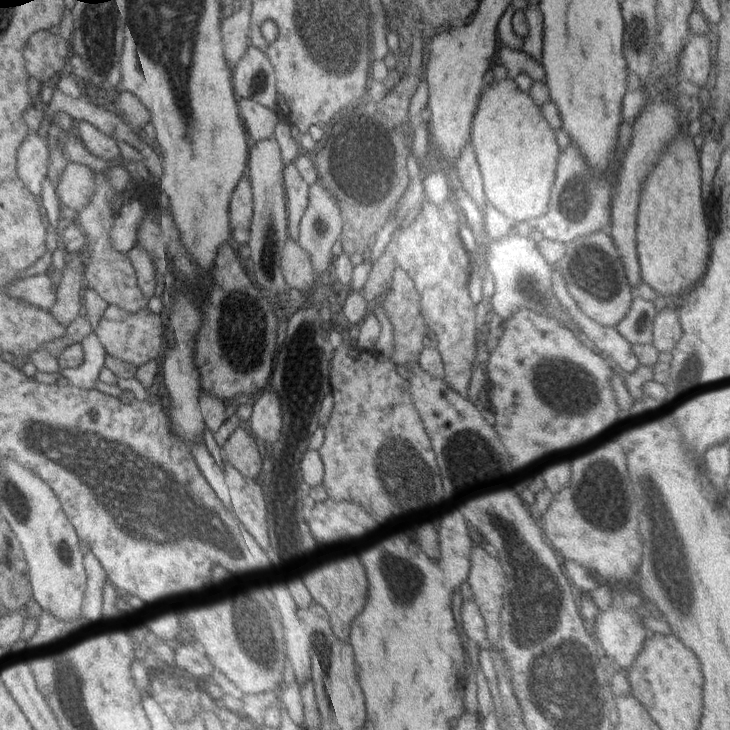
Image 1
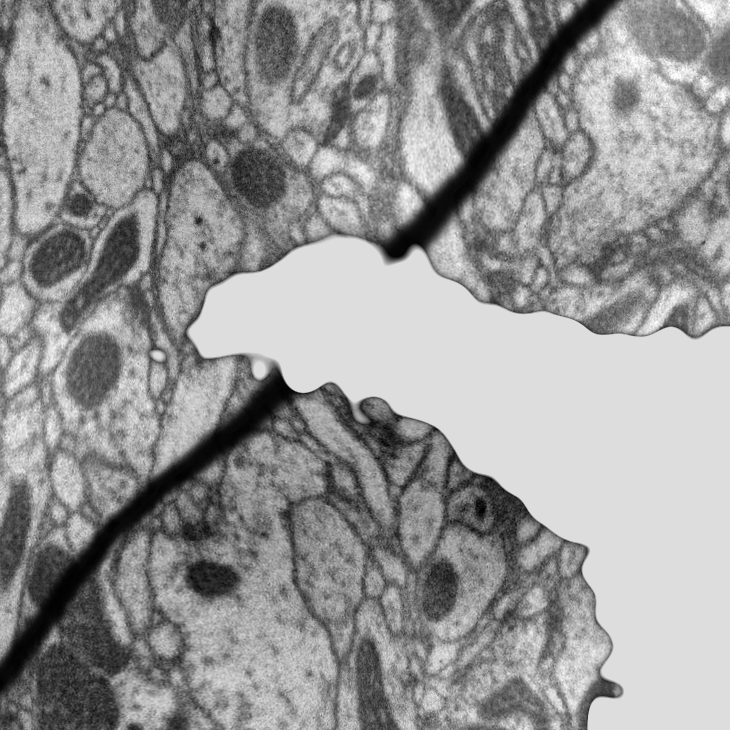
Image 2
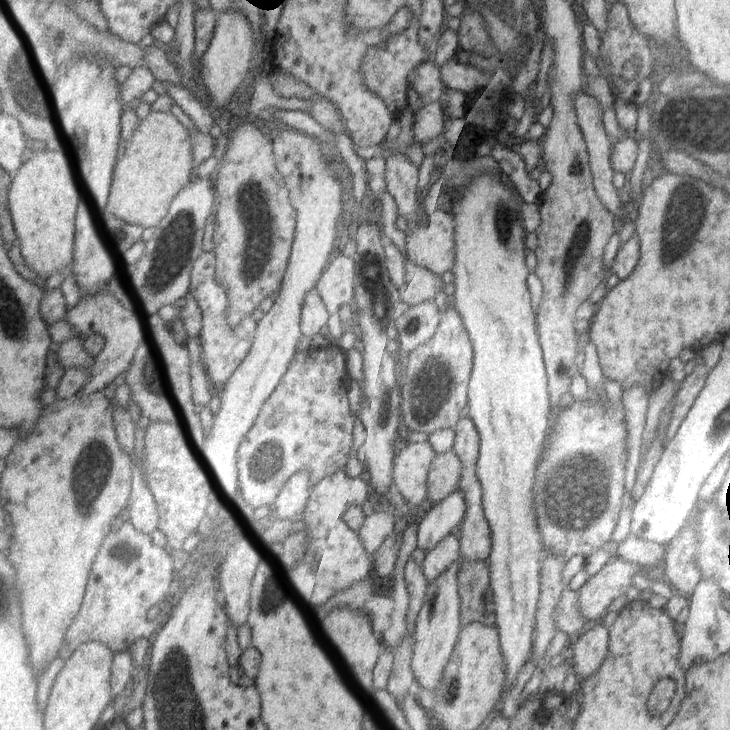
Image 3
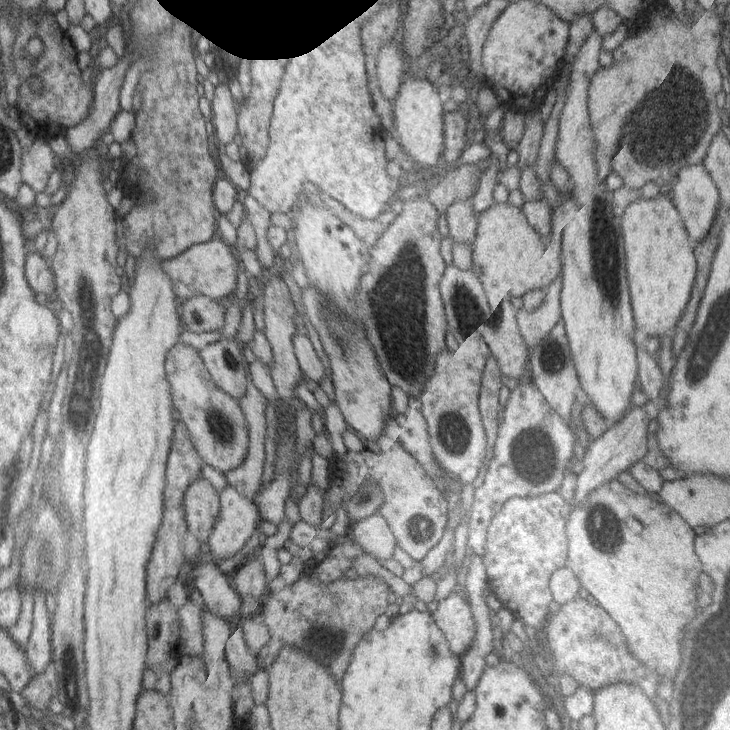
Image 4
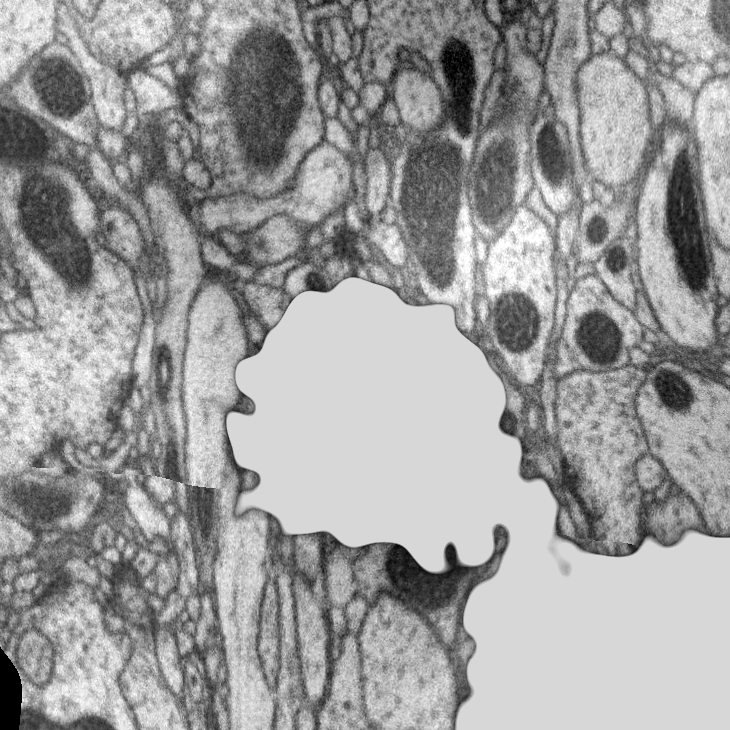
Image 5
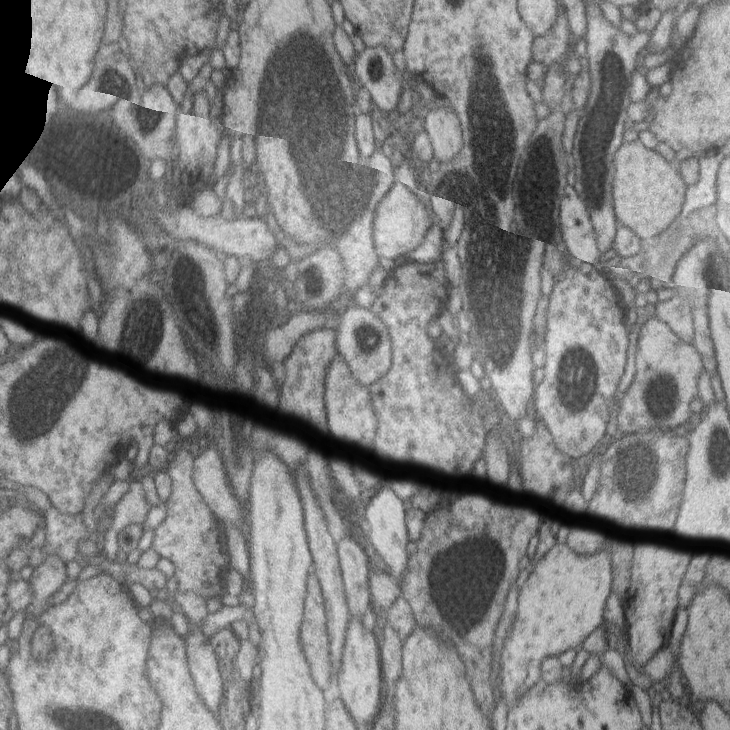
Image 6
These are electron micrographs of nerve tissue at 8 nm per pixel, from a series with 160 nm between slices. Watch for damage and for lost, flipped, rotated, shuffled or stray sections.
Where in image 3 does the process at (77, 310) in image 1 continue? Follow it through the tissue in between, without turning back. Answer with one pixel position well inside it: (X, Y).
(588, 112)

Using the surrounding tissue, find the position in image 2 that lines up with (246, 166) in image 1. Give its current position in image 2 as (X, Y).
(404, 173)

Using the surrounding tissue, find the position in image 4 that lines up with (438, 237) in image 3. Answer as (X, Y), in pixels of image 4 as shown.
(197, 267)

